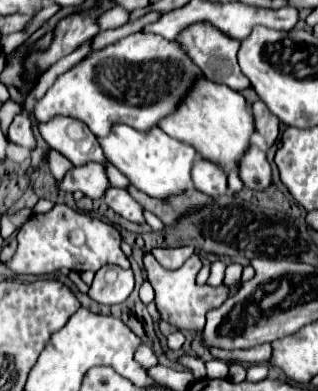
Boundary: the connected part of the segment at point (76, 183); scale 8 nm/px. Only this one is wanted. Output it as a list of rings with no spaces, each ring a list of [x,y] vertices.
[[[87,162],[85,166],[71,168],[63,180],[57,180],[57,188],[65,192],[81,190],[89,198],[103,198],[103,190],[107,190],[109,182],[105,176],[105,170],[97,162]]]

